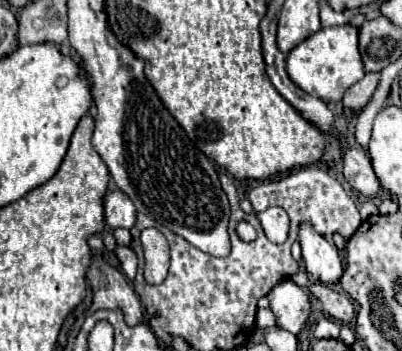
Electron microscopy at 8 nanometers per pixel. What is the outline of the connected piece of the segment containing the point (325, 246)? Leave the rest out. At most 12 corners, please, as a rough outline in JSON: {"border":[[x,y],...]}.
{"border":[[304,223],[298,229],[306,273],[338,283],[342,259],[336,245]]}

